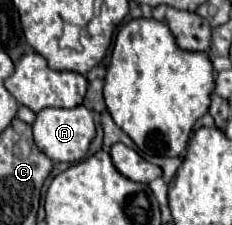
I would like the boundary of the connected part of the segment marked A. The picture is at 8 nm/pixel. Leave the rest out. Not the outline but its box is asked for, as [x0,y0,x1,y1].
[34,106,96,162]

